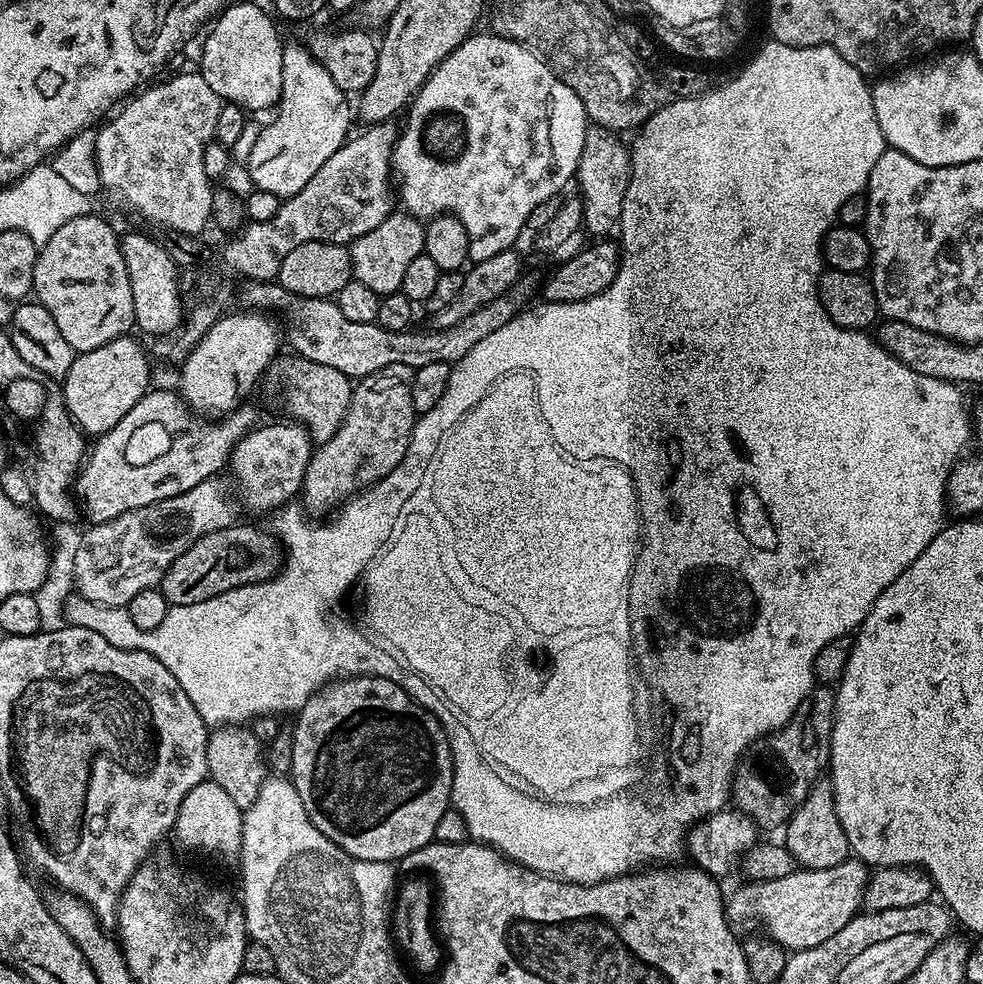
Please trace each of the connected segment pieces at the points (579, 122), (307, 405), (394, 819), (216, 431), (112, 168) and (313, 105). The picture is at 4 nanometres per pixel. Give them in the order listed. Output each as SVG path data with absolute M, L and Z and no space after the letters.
M472 34L464 40L452 53L449 54L421 85L419 92L412 97L406 108L404 128L399 129L396 144L392 148L392 170L395 183L398 185L398 200L402 203L403 211L417 218L431 218L441 214L456 216L466 226L466 234L470 238L469 261L494 258L494 254L509 251L512 244L528 226L530 214L534 214L534 206L542 206L542 202L555 200L560 191L569 183L573 183L576 167L582 158L582 146L586 142L586 134L590 127L588 114L582 104L582 99L574 94L566 84L560 81L550 70L550 66L540 59L535 52L519 40L507 40L501 36Z
M295 354L283 356L269 365L266 380L272 383L274 391L280 392L284 412L288 415L285 417L306 429L312 437L313 445L330 442L330 438L334 438L336 431L344 424L352 401L353 381L342 374L342 370L334 370L334 366L322 366Z
M345 675L339 680L324 685L301 706L295 717L296 729L292 732L292 785L298 790L298 798L302 798L302 806L306 806L306 814L310 814L310 822L337 844L346 854L354 858L362 858L370 862L402 862L414 850L433 843L436 840L436 827L442 814L450 811L452 803L452 751L448 745L448 735L440 725L440 717L435 711L427 712L416 701L417 697L398 686L392 680L381 676Z
M153 387L149 392L144 395L142 399L137 402L130 410L130 414L126 414L126 418L122 418L122 422L118 422L118 426L114 426L109 432L103 432L102 435L95 437L93 446L91 445L90 451L85 455L83 465L80 469L79 476L76 477L74 485L74 492L77 497L82 501L82 516L88 519L89 525L105 524L114 518L118 518L122 514L126 514L130 510L138 510L142 506L150 506L154 502L162 502L166 498L174 498L178 494L186 494L186 490L194 490L194 486L198 486L198 482L206 482L221 475L220 471L229 467L232 459L232 451L234 446L247 432L251 432L253 428L257 427L258 419L256 420L256 412L248 406L241 406L233 409L227 416L219 417L218 422L212 418L205 418L192 411L191 408L185 404L184 399L179 394L179 391L172 390L167 392L164 388Z
M199 72L170 76L169 80L153 83L133 95L111 119L99 125L96 132L97 174L100 175L101 189L128 204L129 210L137 212L142 219L160 228L169 228L169 233L195 237L214 216L214 184L208 179L202 154L214 140L214 125L218 123L222 101Z
M285 43L284 53L282 54L282 94L280 95L280 103L275 109L274 115L276 120L272 120L268 125L261 127L257 134L257 141L254 142L254 150L250 150L250 158L246 161L246 168L248 168L248 176L252 179L251 187L255 190L266 190L270 194L287 198L298 194L298 190L302 190L302 186L306 186L306 182L310 182L310 178L314 178L314 174L318 174L318 170L322 170L322 162L326 162L326 158L330 158L330 154L334 154L343 146L344 141L349 139L350 131L348 127L354 121L354 108L350 103L348 105L349 97L338 86L334 86L334 78L330 78L330 74L320 65L319 60L308 51L303 43L291 44Z

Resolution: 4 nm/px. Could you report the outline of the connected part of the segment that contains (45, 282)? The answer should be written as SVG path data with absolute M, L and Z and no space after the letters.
M95 214L58 226L48 241L39 245L32 291L39 304L50 310L62 338L77 354L98 350L114 338L129 335L136 323L134 294L130 294L128 267L122 262L120 236Z

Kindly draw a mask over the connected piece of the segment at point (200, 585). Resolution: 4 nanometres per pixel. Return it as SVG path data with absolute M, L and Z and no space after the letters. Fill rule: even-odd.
M234 522L228 528L223 528L222 530L214 530L213 532L207 532L205 536L203 536L202 538L198 538L198 542L194 542L182 554L178 554L178 558L174 558L174 562L170 562L170 566L166 570L166 574L164 575L164 577L160 579L158 587L160 593L163 594L163 596L165 596L166 599L168 599L169 605L175 606L177 608L181 608L182 606L190 606L194 602L206 602L207 600L209 600L210 598L214 598L218 594L226 594L226 590L234 590L235 588L244 588L248 584L260 584L261 582L263 582L263 580L270 580L272 579L273 576L276 575L277 572L279 572L281 563L282 563L282 545L280 541L277 540L276 537L272 535L271 531L264 530L264 532L262 532L260 529L255 528L255 526L252 524L240 524L240 522Z

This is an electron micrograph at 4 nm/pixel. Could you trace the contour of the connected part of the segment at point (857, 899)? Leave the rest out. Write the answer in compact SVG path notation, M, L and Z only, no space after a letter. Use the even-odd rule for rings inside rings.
M849 858L838 866L829 868L806 868L797 870L794 874L786 874L786 878L774 878L773 880L758 880L744 882L744 885L726 900L726 915L732 926L745 924L752 928L755 924L761 924L765 928L767 939L789 953L801 952L814 946L822 946L826 938L834 938L846 922L850 922L861 911L864 902L864 887L868 885L870 875L865 861L859 858Z

